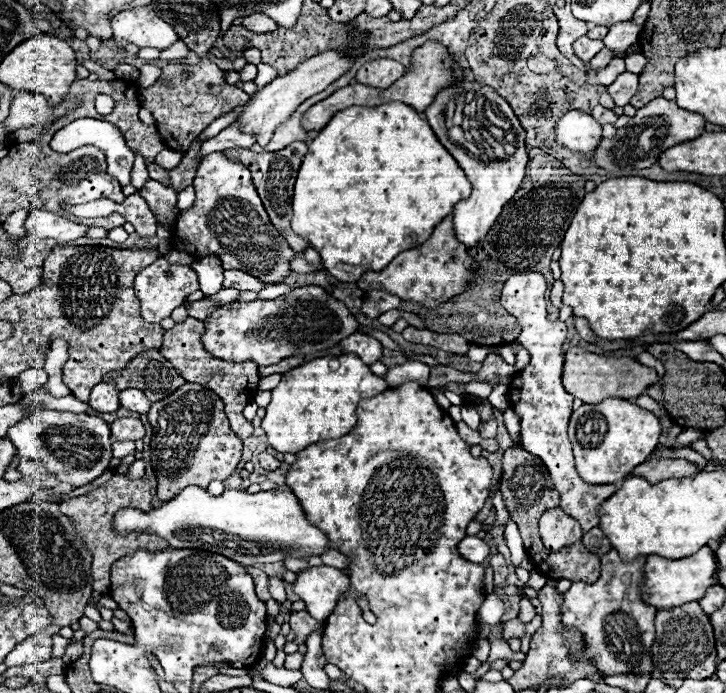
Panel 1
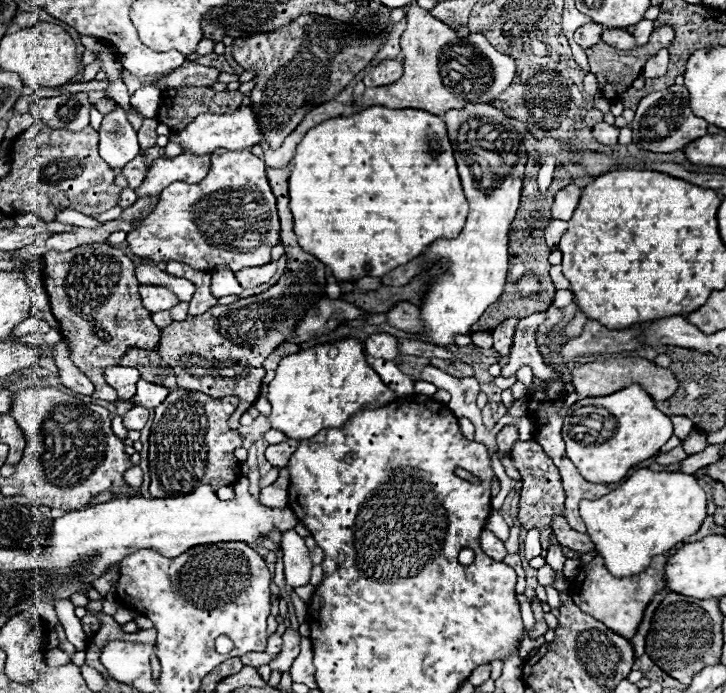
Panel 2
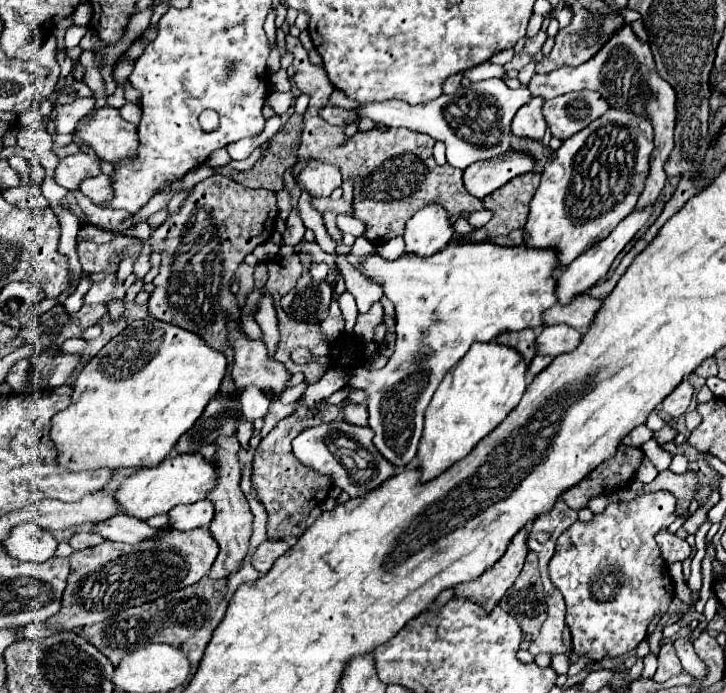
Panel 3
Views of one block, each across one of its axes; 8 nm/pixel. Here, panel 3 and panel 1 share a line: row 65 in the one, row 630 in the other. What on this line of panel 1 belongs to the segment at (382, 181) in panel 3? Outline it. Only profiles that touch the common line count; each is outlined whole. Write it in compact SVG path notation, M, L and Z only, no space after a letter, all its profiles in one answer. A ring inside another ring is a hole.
M302 610L302 612L292 612L292 616L290 616L290 626L292 626L294 634L296 634L296 640L294 640L296 644L306 642L306 638L308 638L310 632L314 632L314 630L318 630L318 628L324 628L324 624L318 624L306 610Z

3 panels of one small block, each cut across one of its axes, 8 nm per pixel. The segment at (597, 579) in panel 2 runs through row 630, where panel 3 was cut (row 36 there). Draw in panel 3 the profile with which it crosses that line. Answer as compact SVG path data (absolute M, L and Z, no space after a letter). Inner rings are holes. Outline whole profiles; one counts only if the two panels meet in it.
M630 24L622 26L608 42L606 46L588 62L580 64L578 68L558 68L550 74L534 74L530 84L530 92L534 96L540 96L544 100L562 96L566 92L578 92L578 90L594 90L600 92L610 108L624 108L630 110L638 116L646 116L652 126L654 126L654 152L650 156L650 174L646 178L644 192L638 198L636 208L648 208L656 202L660 190L664 188L666 172L664 172L664 162L668 160L668 154L674 148L674 122L676 122L676 92L672 86L662 80L654 68L654 58L650 52L650 46L640 42L636 34L632 32Z

